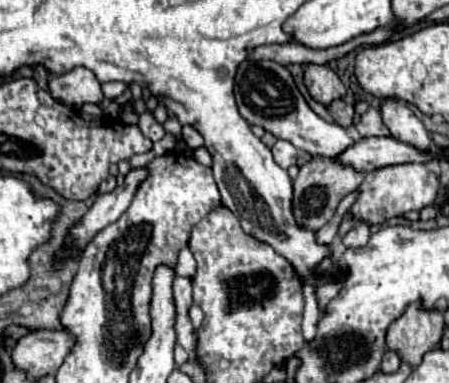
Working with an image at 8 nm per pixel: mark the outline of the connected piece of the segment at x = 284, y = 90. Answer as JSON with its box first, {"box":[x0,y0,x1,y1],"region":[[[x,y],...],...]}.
{"box":[234,59,354,157],"region":[[[246,59],[244,63],[240,63],[238,73],[236,73],[234,95],[236,95],[240,113],[248,123],[264,127],[274,137],[286,139],[294,147],[298,147],[310,155],[338,157],[344,149],[354,145],[354,139],[350,137],[346,127],[342,127],[338,123],[324,121],[308,107],[308,103],[296,89],[296,83],[292,79],[290,71],[284,65],[278,65],[276,61]]]}

